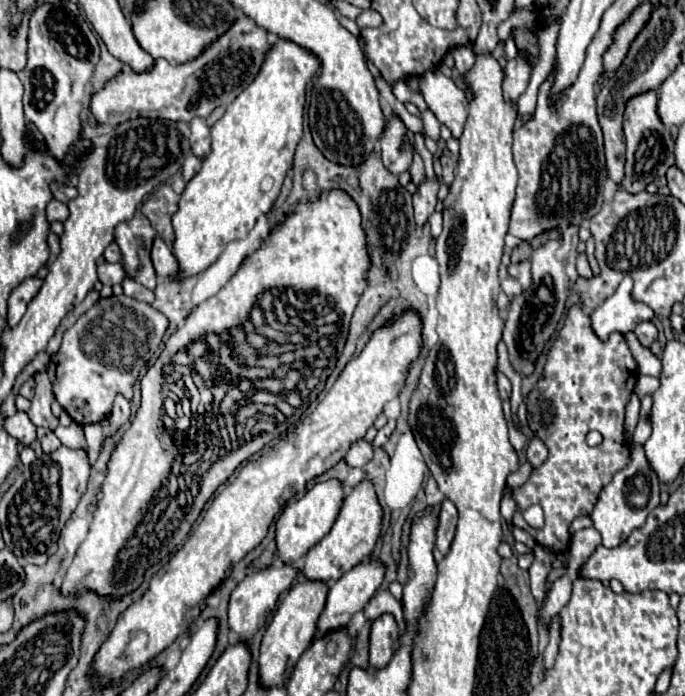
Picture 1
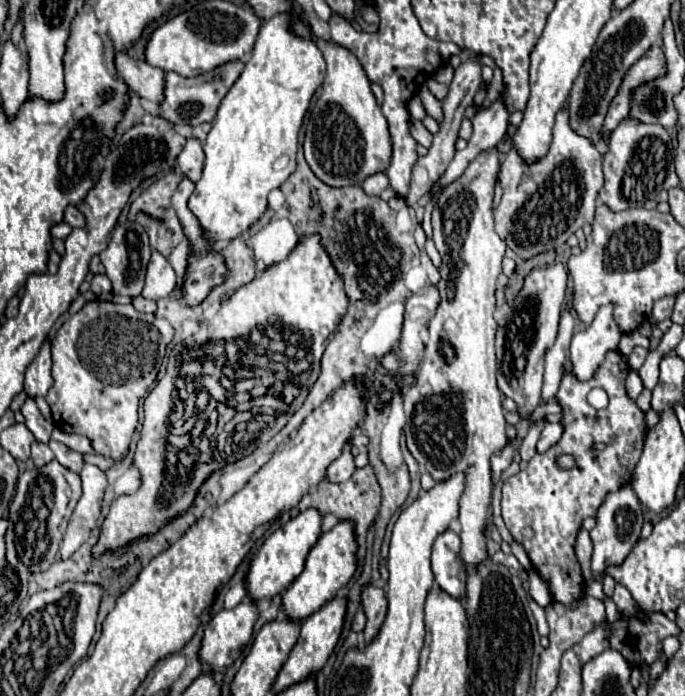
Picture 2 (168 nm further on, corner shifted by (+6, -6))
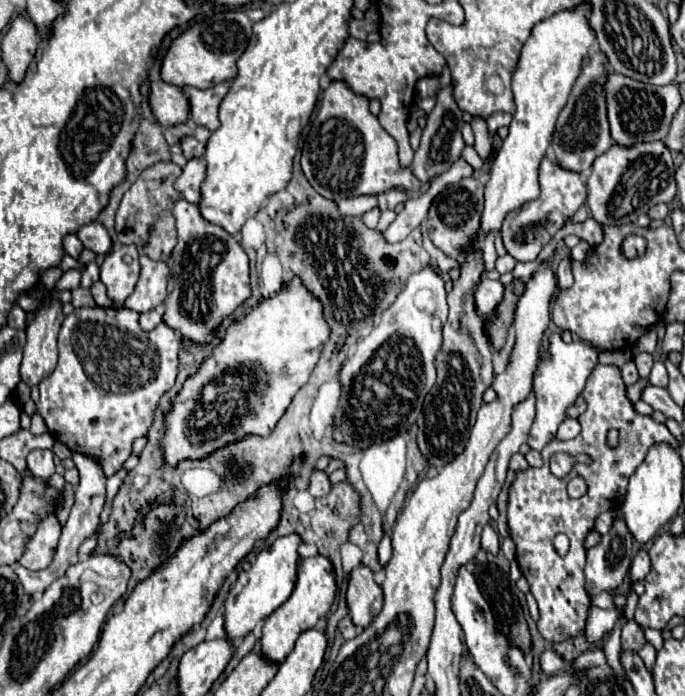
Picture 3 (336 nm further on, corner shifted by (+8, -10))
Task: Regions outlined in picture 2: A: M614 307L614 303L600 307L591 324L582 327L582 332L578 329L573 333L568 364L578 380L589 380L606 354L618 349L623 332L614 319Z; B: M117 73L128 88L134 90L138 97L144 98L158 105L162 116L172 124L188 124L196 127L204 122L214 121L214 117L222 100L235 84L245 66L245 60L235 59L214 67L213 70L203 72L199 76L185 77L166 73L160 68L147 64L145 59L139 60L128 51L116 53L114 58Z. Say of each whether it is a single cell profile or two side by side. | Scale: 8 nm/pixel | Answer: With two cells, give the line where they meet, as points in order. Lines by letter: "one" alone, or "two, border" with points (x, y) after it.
A: one
B: two, border (166, 73), (163, 79), (162, 96), (159, 103)

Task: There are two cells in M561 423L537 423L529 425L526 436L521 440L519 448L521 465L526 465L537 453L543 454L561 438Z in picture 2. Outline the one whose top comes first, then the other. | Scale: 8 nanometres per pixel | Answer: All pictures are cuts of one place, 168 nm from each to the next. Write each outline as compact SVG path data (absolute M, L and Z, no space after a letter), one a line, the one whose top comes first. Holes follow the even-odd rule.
M537 423L529 425L529 430L527 430L526 436L521 440L521 446L519 448L521 456L521 465L526 465L530 462L530 459L535 456L536 453L536 443L538 443L540 433L542 433L543 426L545 423Z
M545 423L536 443L536 453L543 454L561 438L563 428L561 423Z

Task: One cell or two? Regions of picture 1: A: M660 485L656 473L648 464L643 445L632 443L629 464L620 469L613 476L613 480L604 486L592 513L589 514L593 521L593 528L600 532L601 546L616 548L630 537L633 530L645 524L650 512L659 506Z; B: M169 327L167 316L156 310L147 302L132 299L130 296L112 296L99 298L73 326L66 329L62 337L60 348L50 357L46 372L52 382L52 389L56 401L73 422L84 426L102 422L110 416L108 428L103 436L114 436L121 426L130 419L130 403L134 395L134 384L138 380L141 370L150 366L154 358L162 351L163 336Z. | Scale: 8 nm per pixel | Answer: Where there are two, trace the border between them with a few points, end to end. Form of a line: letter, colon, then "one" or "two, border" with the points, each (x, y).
A: one
B: two, border (129, 403), (119, 394), (112, 402), (111, 415)

